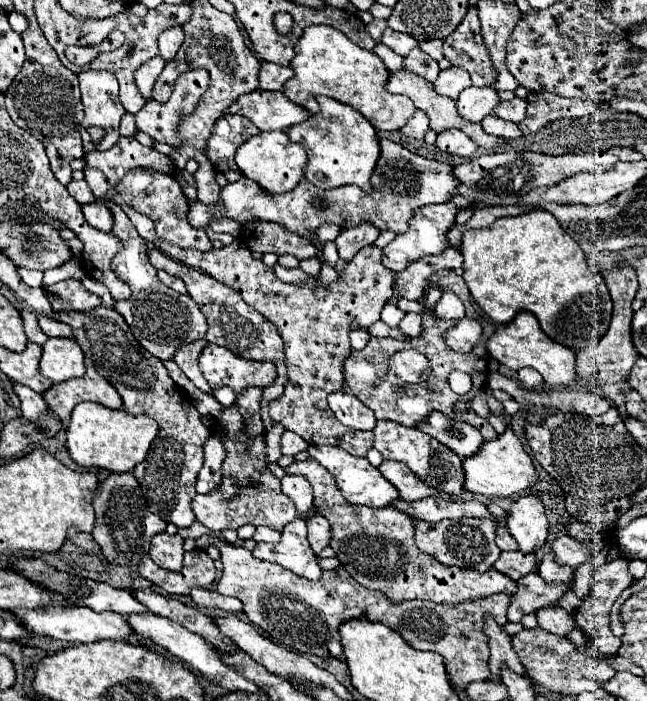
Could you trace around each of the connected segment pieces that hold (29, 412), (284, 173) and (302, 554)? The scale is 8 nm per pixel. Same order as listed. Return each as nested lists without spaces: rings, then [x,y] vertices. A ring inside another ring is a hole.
[[[14,384],[14,392],[18,394],[18,398],[22,402],[22,416],[26,420],[38,422],[38,418],[48,412],[48,406],[46,406],[44,398],[38,392],[34,392],[32,388],[22,386],[22,384]]]
[[[260,132],[248,138],[236,150],[236,164],[244,176],[258,182],[268,192],[288,192],[298,186],[304,178],[304,164],[308,162],[308,154],[304,146],[292,142],[286,132]]]
[[[296,518],[294,522],[286,524],[282,530],[280,544],[256,544],[252,554],[260,560],[276,562],[294,574],[316,582],[322,576],[322,570],[318,566],[316,554],[310,550],[310,542],[306,538],[306,522],[302,518]]]

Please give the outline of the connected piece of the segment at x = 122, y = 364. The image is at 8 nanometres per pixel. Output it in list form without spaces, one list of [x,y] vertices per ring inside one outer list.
[[[100,306],[88,314],[60,312],[54,314],[54,318],[72,326],[74,340],[80,344],[82,352],[122,396],[124,412],[134,416],[146,414],[160,424],[158,438],[152,442],[144,464],[134,468],[134,474],[138,478],[138,484],[142,486],[152,514],[160,516],[164,522],[176,524],[178,528],[192,526],[196,522],[190,508],[190,502],[196,496],[194,482],[204,462],[202,452],[206,438],[210,438],[210,428],[202,424],[200,412],[196,410],[192,400],[186,400],[180,388],[176,390],[176,384],[168,376],[162,360],[158,360],[138,344],[138,340],[130,334],[128,324],[116,310]]]

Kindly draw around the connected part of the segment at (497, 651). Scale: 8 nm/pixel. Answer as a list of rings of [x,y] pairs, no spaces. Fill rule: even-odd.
[[[492,618],[486,620],[484,632],[490,638],[490,660],[488,660],[488,666],[490,666],[490,682],[498,682],[502,678],[502,674],[500,674],[502,672],[502,666],[514,670],[516,674],[526,676],[524,666],[520,664],[516,652],[512,650],[510,636]]]

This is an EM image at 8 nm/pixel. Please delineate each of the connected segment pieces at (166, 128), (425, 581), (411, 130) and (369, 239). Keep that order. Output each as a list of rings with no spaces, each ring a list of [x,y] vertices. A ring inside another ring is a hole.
[[[198,68],[191,69],[188,72],[184,72],[178,80],[176,80],[176,86],[174,86],[174,92],[170,96],[168,102],[156,102],[156,100],[148,100],[146,106],[136,114],[136,126],[138,130],[146,132],[150,138],[158,140],[158,142],[164,142],[164,144],[170,144],[170,146],[180,146],[182,144],[182,138],[178,134],[178,126],[182,124],[182,118],[186,114],[192,114],[198,105],[199,99],[202,94],[207,90],[210,84],[209,73],[206,69]]]
[[[312,458],[306,462],[294,462],[286,468],[288,474],[302,474],[310,480],[314,488],[314,504],[318,506],[320,514],[332,526],[332,550],[336,558],[342,562],[346,572],[370,590],[380,590],[382,594],[390,596],[392,602],[406,602],[406,600],[432,600],[436,604],[458,604],[458,602],[474,602],[478,598],[488,598],[498,592],[514,594],[516,582],[498,570],[490,568],[486,572],[476,570],[462,570],[456,566],[444,566],[430,554],[424,554],[414,544],[414,520],[396,510],[394,506],[386,508],[370,508],[370,506],[354,506],[346,502],[332,478],[332,474],[314,462]],[[392,542],[402,548],[402,554],[394,560],[392,558]]]
[[[416,110],[416,114],[408,120],[408,124],[400,130],[404,136],[414,138],[414,140],[424,140],[426,132],[430,130],[430,120],[426,118],[426,114],[422,114],[422,110]]]
[[[360,222],[356,228],[342,230],[338,238],[334,240],[338,246],[338,254],[344,262],[350,262],[352,256],[362,250],[364,246],[370,246],[378,238],[380,230],[376,226],[370,226],[370,222]]]

